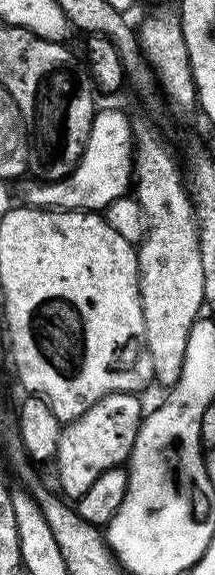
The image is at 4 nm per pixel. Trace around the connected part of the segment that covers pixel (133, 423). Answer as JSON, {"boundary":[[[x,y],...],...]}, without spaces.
{"boundary":[[[132,392],[107,394],[79,418],[68,421],[62,427],[55,465],[57,464],[57,480],[62,488],[60,491],[66,497],[76,498],[87,494],[88,488],[95,483],[95,478],[99,478],[99,474],[128,461],[135,446],[135,434],[143,419],[141,399],[140,395]]]}

